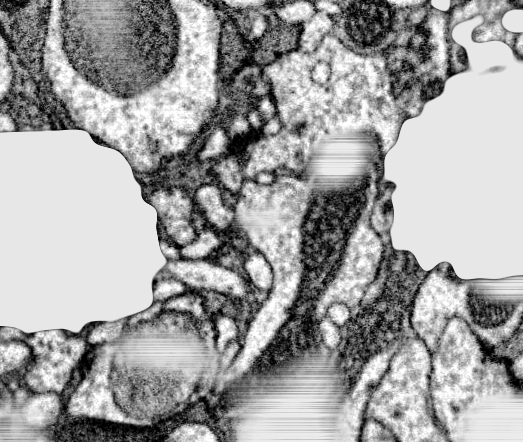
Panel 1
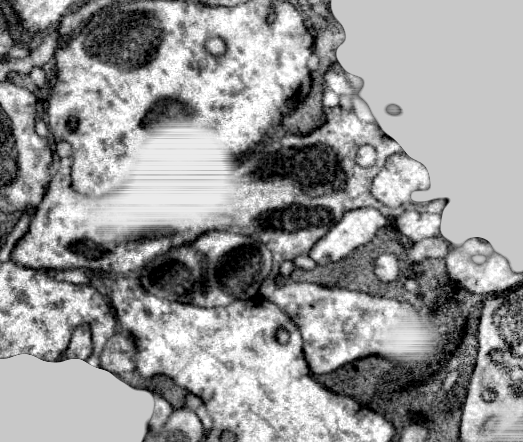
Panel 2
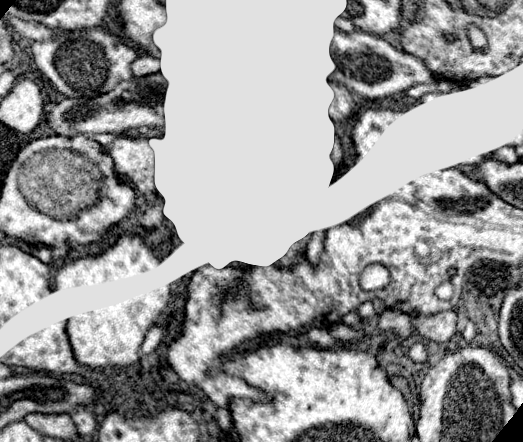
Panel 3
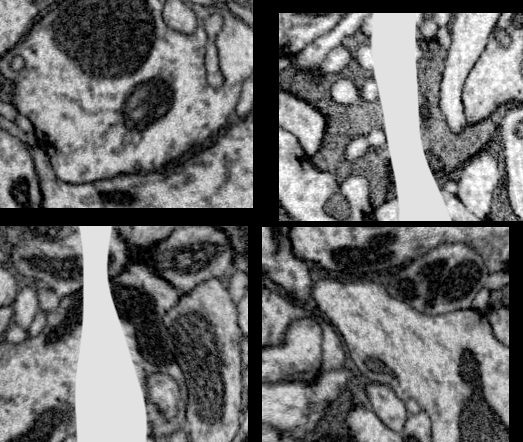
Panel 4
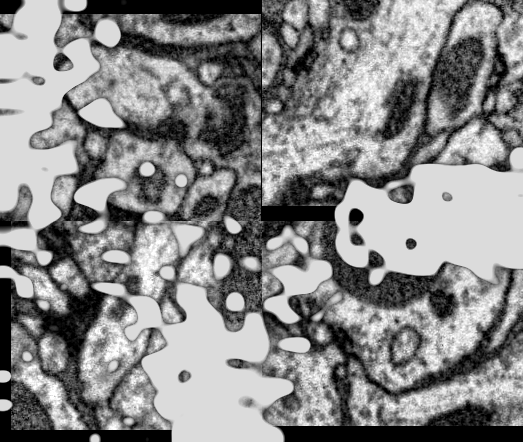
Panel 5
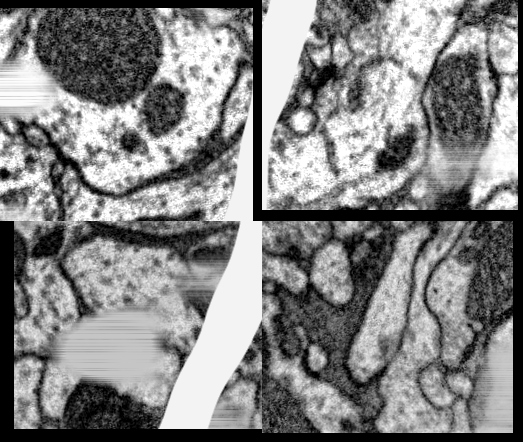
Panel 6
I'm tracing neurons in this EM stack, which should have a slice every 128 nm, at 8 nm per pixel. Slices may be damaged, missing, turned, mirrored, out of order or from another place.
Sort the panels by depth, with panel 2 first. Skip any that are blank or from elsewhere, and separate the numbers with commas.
2, 4, 6, 5, 3, 1

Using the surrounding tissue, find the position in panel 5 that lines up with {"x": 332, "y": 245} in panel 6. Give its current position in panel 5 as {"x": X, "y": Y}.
{"x": 67, "y": 234}

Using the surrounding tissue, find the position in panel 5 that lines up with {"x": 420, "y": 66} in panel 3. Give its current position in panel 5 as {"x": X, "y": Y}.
{"x": 473, "y": 154}

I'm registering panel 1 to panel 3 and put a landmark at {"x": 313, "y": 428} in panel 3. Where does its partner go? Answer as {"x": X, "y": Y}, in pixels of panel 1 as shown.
{"x": 150, "y": 93}

